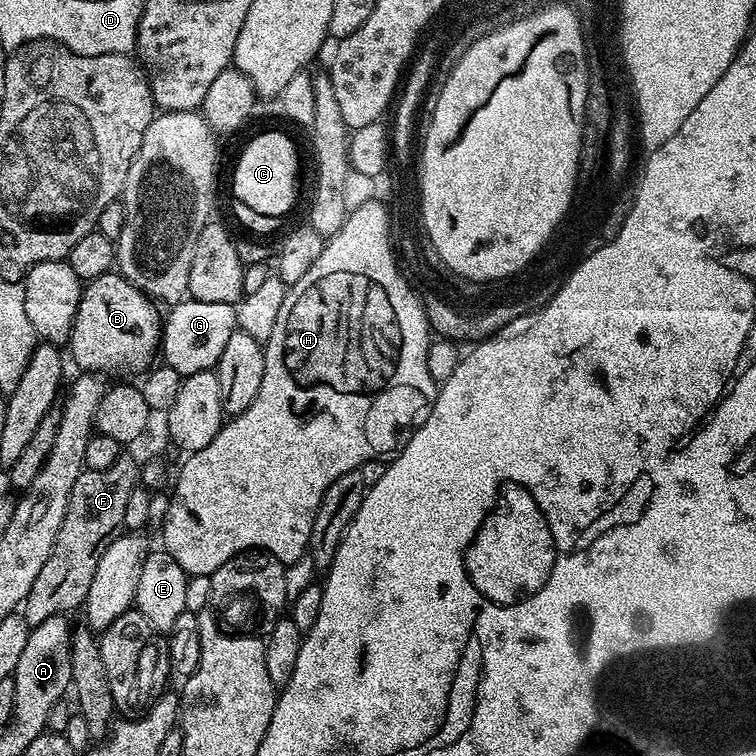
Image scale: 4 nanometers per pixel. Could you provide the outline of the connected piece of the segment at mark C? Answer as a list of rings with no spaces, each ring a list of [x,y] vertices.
[[[260,132],[244,149],[240,152],[240,157],[236,160],[236,169],[232,172],[232,196],[235,199],[246,202],[253,210],[258,210],[259,214],[276,215],[287,217],[287,212],[297,207],[297,187],[298,187],[298,161],[296,155],[296,145],[293,137],[287,136],[284,132]]]

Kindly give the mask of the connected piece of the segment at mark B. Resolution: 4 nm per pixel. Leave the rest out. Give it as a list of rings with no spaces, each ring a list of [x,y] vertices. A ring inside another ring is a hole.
[[[113,270],[98,278],[87,281],[80,293],[78,314],[72,327],[72,360],[84,374],[109,374],[108,372],[137,372],[145,369],[157,359],[158,349],[162,344],[162,312],[142,290],[138,290],[119,271]]]

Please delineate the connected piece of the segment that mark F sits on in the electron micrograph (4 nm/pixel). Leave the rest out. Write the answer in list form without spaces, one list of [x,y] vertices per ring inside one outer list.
[[[121,454],[114,466],[106,466],[106,470],[85,470],[78,482],[74,482],[54,550],[50,558],[46,558],[46,566],[42,566],[38,578],[34,578],[34,586],[30,586],[30,594],[22,605],[22,615],[29,625],[46,622],[51,616],[72,614],[83,605],[90,582],[94,582],[94,570],[98,570],[98,562],[102,554],[106,554],[106,546],[121,535],[126,502],[130,502],[130,494],[140,479],[138,464],[136,466],[128,454]]]

